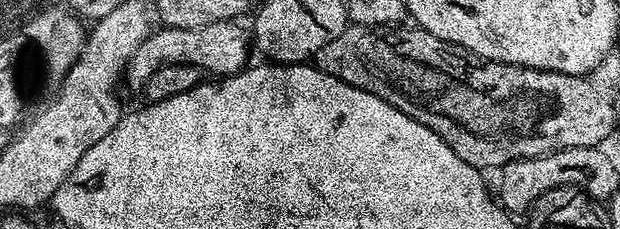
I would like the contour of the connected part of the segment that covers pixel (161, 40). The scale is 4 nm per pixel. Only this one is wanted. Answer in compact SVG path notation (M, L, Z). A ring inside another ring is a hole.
M215 21L197 29L160 27L148 34L148 38L128 61L126 85L128 81L130 88L143 90L150 75L167 65L193 65L205 74L216 73L212 75L220 79L231 77L233 73L241 72L249 64L248 45L250 49L249 34L245 26L243 29L236 21Z

